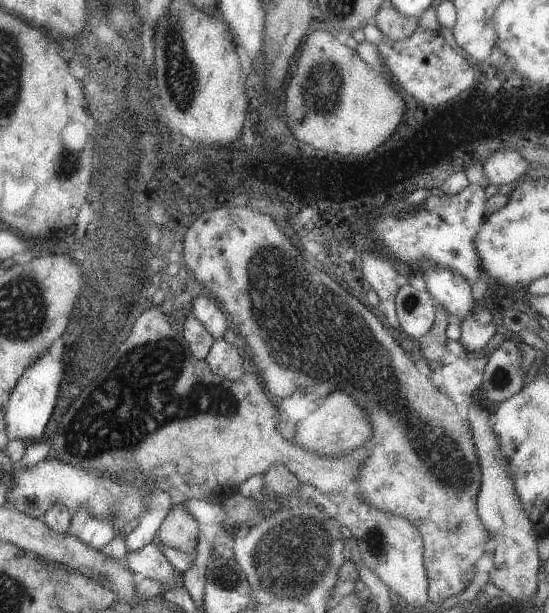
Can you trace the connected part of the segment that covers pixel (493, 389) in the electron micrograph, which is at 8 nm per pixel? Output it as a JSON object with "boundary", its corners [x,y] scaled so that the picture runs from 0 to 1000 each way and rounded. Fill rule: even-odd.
{"boundary":[[[922,555],[893,577],[872,635],[889,653],[918,656],[954,633],[956,613],[945,564]]]}

